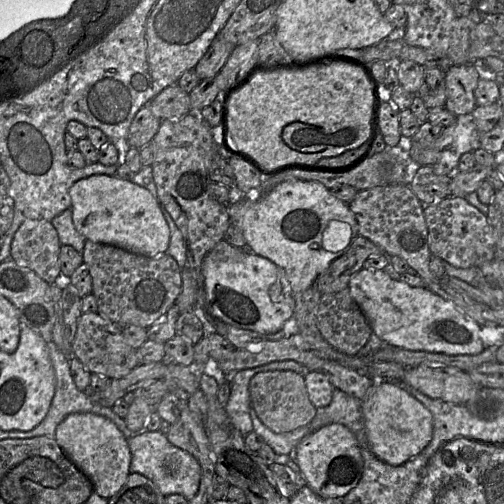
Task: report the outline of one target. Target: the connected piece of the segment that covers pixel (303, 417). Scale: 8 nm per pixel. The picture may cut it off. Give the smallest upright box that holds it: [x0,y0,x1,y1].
[249,370,316,433]

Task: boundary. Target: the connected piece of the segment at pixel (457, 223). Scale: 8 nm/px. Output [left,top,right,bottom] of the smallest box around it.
[424,197,496,268]

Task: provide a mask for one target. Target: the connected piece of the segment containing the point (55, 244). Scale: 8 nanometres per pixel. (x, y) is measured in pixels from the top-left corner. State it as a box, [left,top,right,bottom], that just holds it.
[10,219,61,284]

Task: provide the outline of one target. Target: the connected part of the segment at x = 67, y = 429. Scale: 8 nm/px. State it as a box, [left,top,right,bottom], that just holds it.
[54,413,131,499]

